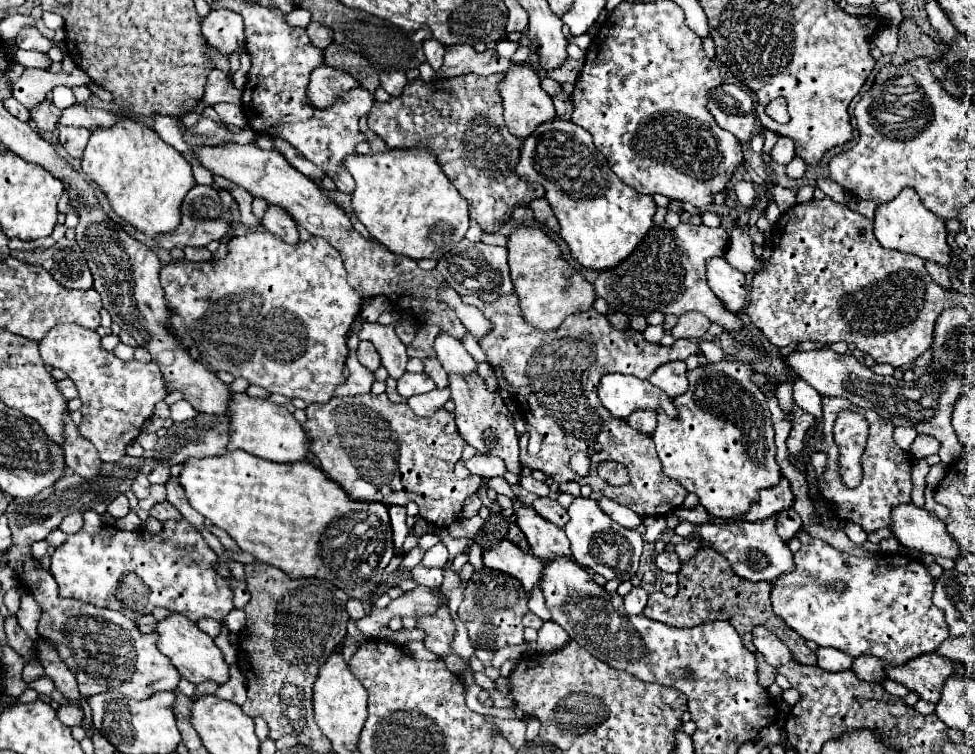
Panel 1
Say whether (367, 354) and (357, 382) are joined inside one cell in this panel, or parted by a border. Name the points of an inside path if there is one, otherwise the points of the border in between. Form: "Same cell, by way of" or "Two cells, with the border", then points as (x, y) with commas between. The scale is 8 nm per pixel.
Two cells, with the border (355, 354), (358, 358), (358, 361), (363, 366), (365, 366), (367, 370), (373, 372)

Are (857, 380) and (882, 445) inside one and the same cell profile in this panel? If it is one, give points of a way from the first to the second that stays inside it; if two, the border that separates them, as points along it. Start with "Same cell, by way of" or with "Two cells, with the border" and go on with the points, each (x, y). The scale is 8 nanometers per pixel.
Two cells, with the border (822, 396), (843, 397), (846, 398), (846, 401), (851, 401), (860, 409), (873, 409), (879, 416), (886, 418), (896, 427)

